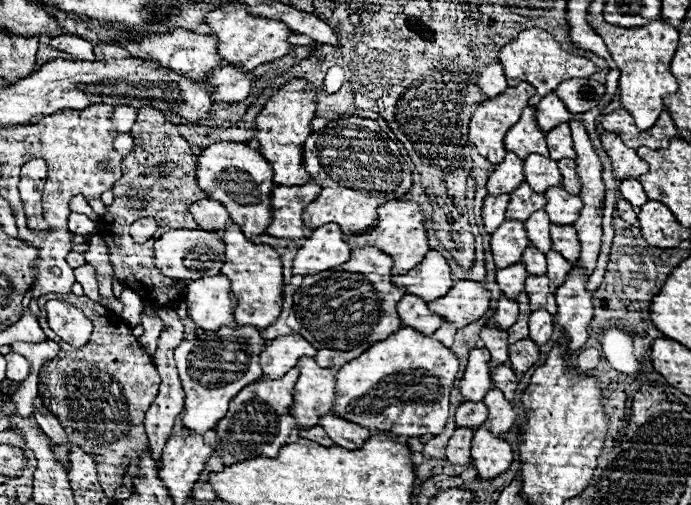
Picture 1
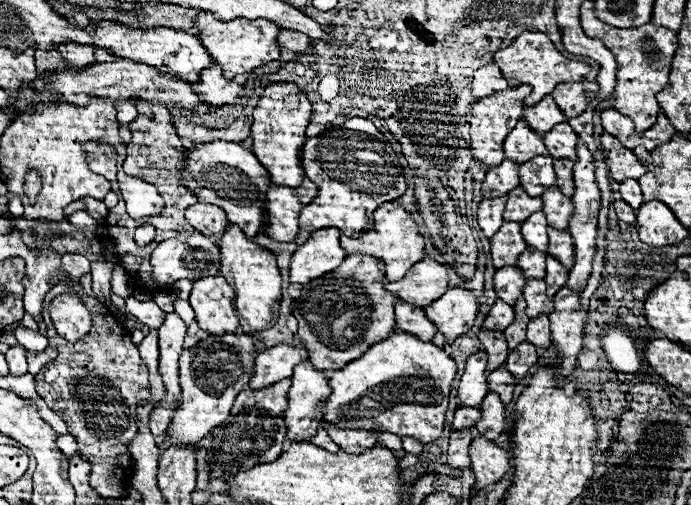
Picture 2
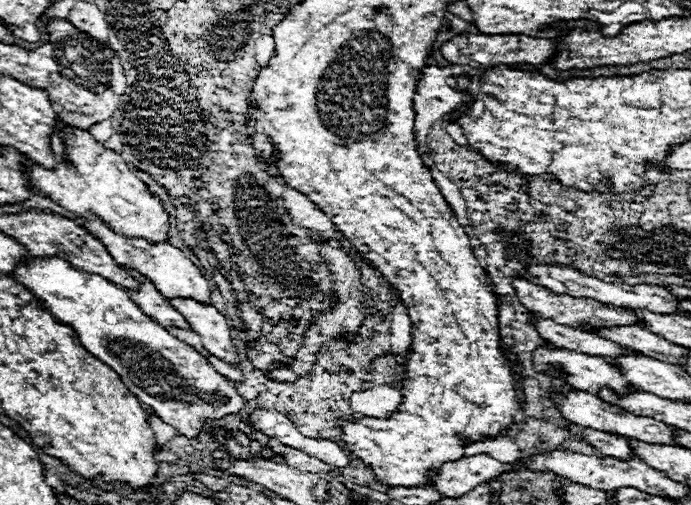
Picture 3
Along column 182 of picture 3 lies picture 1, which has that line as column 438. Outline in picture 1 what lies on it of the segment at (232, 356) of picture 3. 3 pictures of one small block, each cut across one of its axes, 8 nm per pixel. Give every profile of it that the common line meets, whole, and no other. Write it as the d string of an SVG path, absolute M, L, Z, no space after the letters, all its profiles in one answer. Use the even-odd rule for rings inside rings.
M458 280L446 296L432 300L428 308L438 316L444 316L444 320L456 328L464 328L490 308L490 292L480 282Z

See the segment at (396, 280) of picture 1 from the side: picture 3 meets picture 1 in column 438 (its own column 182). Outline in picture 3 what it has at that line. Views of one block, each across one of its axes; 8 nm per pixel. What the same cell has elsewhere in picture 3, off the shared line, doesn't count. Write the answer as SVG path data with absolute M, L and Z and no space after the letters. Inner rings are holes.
M84 220L82 228L88 228L88 232L92 232L92 236L96 236L108 248L108 252L112 252L112 258L120 266L132 268L136 272L144 272L144 276L148 276L148 280L152 280L152 284L156 284L156 288L160 288L160 292L166 298L188 296L188 298L196 298L206 304L210 302L210 282L178 248L174 248L166 242L152 244L144 238L128 238L128 236L116 234L112 228L108 228L108 224L104 220Z

